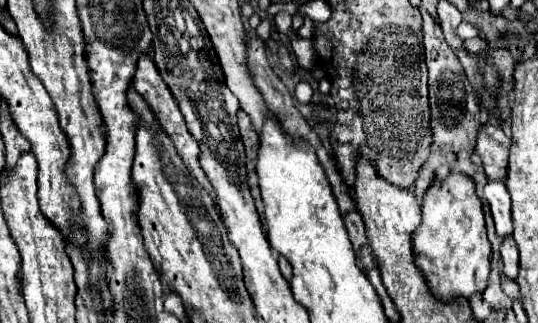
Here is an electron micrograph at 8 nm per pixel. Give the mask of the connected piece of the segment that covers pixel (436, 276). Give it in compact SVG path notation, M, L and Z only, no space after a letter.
M448 174L444 180L434 180L426 190L422 200L422 224L414 234L414 254L416 264L424 272L426 282L438 298L452 300L456 296L470 298L476 292L482 292L488 284L490 274L490 242L486 238L484 226L484 210L482 200L476 196L476 184L470 176L464 174Z

